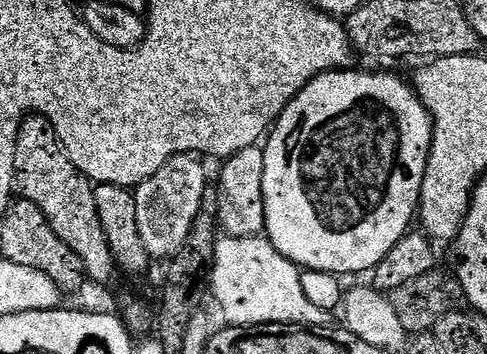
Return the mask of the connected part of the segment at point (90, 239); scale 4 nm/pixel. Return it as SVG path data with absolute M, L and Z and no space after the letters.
M42 115L25 116L18 127L16 140L16 184L19 196L34 203L42 215L46 215L48 226L82 259L82 265L89 282L104 285L115 273L118 266L111 253L102 222L95 207L95 188L84 174L74 167L60 140L56 138L50 119Z

